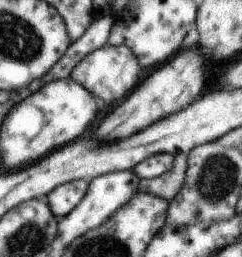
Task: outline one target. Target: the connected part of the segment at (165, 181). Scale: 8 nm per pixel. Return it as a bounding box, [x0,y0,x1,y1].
[139,154,186,202]

